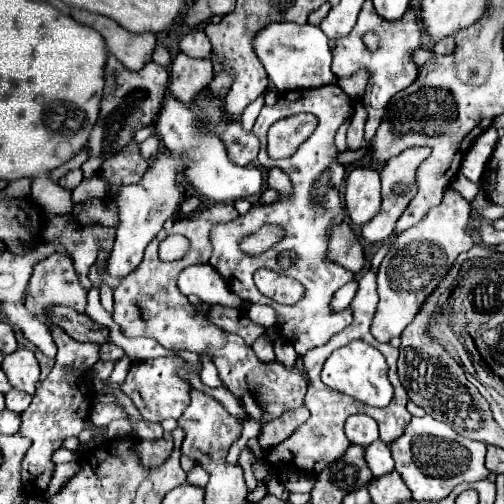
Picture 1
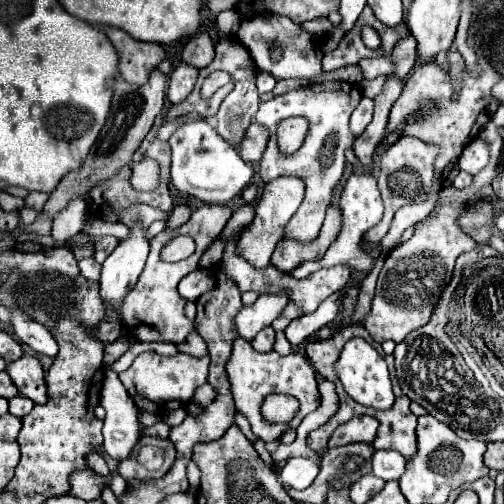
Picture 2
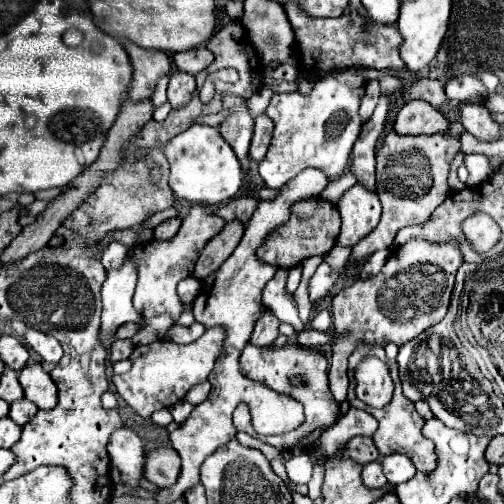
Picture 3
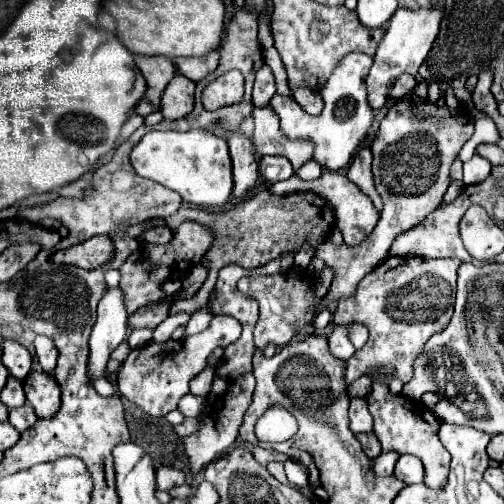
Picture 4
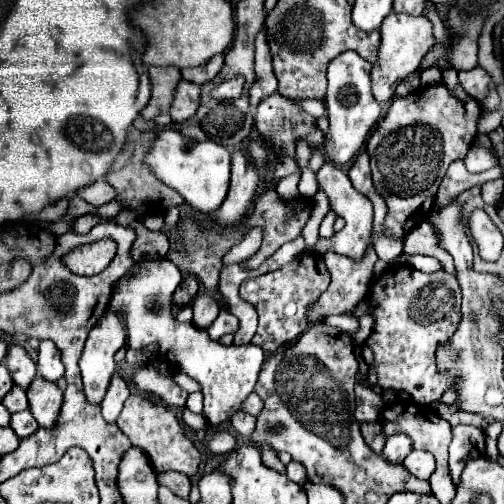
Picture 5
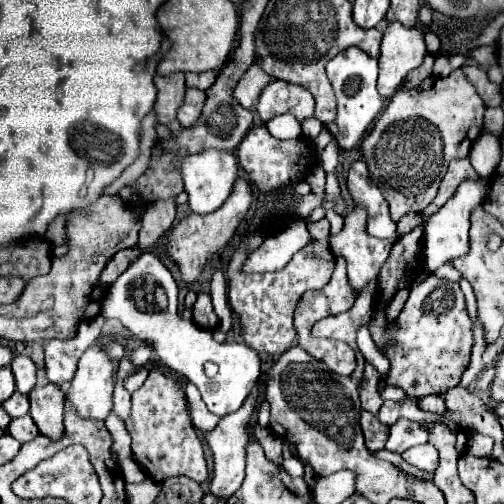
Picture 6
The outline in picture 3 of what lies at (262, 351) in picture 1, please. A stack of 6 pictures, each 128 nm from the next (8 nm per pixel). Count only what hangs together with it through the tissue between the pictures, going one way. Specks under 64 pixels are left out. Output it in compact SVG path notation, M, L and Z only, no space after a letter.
M268 310L268 312L264 312L264 316L256 322L256 328L254 328L254 332L252 332L252 338L250 338L250 342L254 344L254 346L262 346L262 348L268 348L270 346L270 342L274 342L276 338L278 338L278 320L276 320L276 316Z

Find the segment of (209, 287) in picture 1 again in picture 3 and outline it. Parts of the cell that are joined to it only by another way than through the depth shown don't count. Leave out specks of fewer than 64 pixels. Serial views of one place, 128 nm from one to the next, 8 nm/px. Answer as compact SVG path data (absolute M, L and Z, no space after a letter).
M191 275L178 283L177 293L183 303L193 303L201 290L201 286L201 282Z

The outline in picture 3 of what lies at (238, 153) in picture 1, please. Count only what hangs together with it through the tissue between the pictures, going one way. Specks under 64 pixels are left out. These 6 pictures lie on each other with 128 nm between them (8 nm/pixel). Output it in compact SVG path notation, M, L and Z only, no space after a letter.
M262 114L262 116L256 118L254 136L252 136L252 144L250 144L250 156L254 160L264 158L264 154L270 146L270 138L272 138L272 120Z

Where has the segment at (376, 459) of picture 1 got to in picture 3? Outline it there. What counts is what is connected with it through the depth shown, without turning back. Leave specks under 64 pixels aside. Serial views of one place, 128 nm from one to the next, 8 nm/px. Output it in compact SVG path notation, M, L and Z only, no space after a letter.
M392 454L392 456L384 456L380 458L380 464L384 468L384 476L388 478L390 484L402 484L406 480L410 480L416 474L414 464L410 462L408 456L404 454Z

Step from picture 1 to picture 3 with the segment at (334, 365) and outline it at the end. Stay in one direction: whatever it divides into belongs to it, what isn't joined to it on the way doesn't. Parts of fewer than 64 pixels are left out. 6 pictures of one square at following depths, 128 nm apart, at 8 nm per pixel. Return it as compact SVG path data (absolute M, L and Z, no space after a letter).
M364 356L354 370L356 396L372 408L382 408L390 403L394 385L388 366L376 356Z

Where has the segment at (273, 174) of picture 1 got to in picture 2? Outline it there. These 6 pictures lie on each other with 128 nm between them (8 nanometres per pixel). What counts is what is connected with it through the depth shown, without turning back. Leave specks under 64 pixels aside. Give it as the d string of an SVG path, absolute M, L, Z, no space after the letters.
M280 176L280 178L274 178L274 180L266 182L262 196L268 196L268 202L258 202L256 216L254 216L252 224L248 226L248 230L240 238L240 252L242 252L242 256L250 264L260 266L260 268L270 264L270 256L272 256L272 250L274 250L276 242L282 236L282 228L292 218L292 214L298 210L298 206L302 204L302 198L304 198L304 182L302 180L296 180L292 176Z

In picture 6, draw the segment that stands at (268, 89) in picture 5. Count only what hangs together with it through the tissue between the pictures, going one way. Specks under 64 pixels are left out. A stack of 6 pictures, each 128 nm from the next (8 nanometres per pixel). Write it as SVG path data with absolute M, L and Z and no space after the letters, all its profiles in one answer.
M256 58L254 66L244 74L244 78L238 82L238 88L234 90L234 98L246 108L246 110L254 110L254 104L260 96L260 92L266 88L266 84L270 84L274 78L268 76L262 70L260 58Z

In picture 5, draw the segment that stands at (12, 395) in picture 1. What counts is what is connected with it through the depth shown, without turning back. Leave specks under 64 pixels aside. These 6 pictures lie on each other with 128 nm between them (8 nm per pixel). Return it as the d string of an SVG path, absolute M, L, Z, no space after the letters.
M24 410L24 412L12 414L12 418L10 418L10 428L12 428L20 438L26 438L26 436L30 436L32 432L38 430L38 422L34 420L34 416L32 416L30 410Z

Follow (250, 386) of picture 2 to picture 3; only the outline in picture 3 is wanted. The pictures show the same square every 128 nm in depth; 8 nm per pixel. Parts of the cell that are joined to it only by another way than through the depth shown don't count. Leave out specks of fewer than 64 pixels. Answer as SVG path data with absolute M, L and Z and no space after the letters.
M248 344L244 348L244 352L240 354L240 370L244 372L244 376L248 376L250 380L256 380L260 384L266 384L268 388L282 392L282 394L290 394L296 400L300 400L304 404L304 424L300 424L300 428L284 434L284 436L256 436L256 430L252 428L252 418L250 418L250 408L246 404L240 404L234 410L234 426L236 430L244 430L250 436L262 440L264 444L276 446L280 450L288 450L292 448L296 442L300 442L304 436L308 436L312 430L316 428L330 428L336 422L338 416L338 404L332 400L332 394L328 390L328 360L322 356L320 350L316 348L302 348L302 346L282 346L282 348L258 348Z

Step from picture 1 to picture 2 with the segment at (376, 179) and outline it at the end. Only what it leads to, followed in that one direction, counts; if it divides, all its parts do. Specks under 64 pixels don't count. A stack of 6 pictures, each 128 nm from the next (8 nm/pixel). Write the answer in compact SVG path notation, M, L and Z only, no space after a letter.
M370 172L352 174L346 180L342 196L340 196L340 210L342 210L342 232L340 232L338 240L328 248L328 252L322 260L302 264L298 270L292 272L292 276L304 278L304 276L308 276L308 274L312 274L312 272L316 272L324 266L336 266L336 264L348 264L350 268L360 270L360 272L370 272L372 270L374 260L366 252L360 250L360 240L362 240L362 234L366 230L370 230L372 226L376 226L382 218L382 198L380 198L380 190L376 186L376 176L370 174Z

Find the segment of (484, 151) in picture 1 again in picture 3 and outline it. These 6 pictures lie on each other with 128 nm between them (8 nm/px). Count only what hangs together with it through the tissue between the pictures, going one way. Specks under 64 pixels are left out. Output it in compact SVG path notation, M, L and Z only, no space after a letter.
M468 154L464 158L464 164L470 172L470 178L468 178L466 186L476 186L476 184L486 180L486 176L490 172L490 166L488 166L488 158L484 154Z

